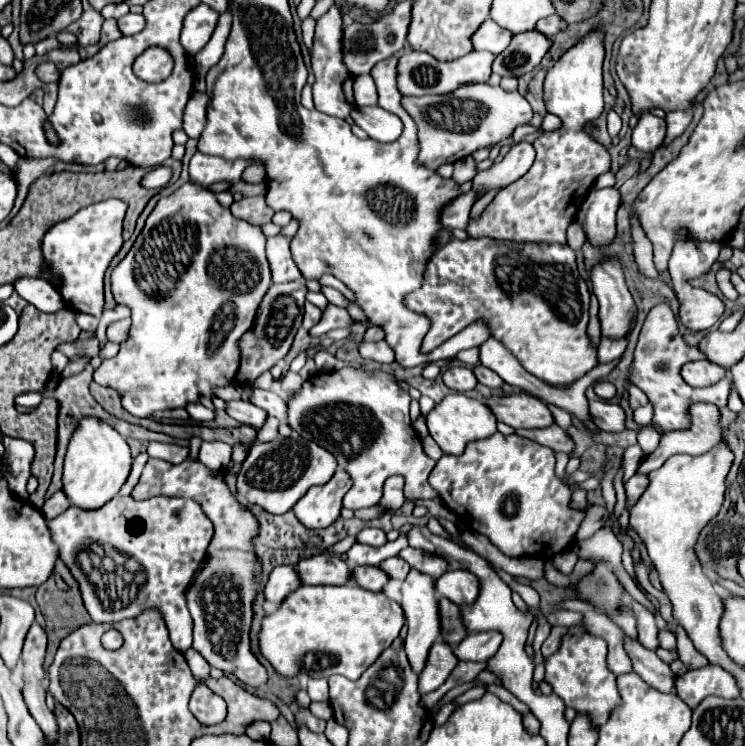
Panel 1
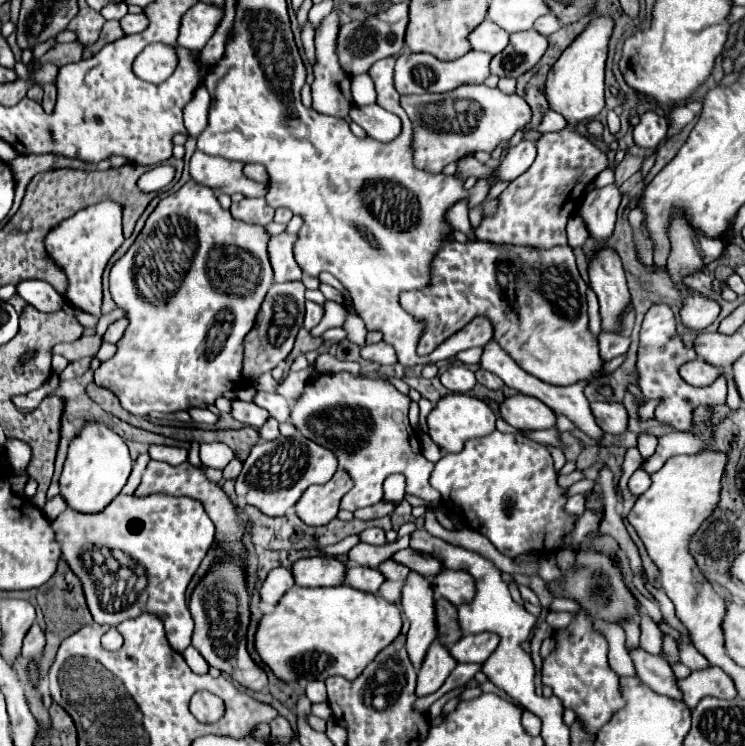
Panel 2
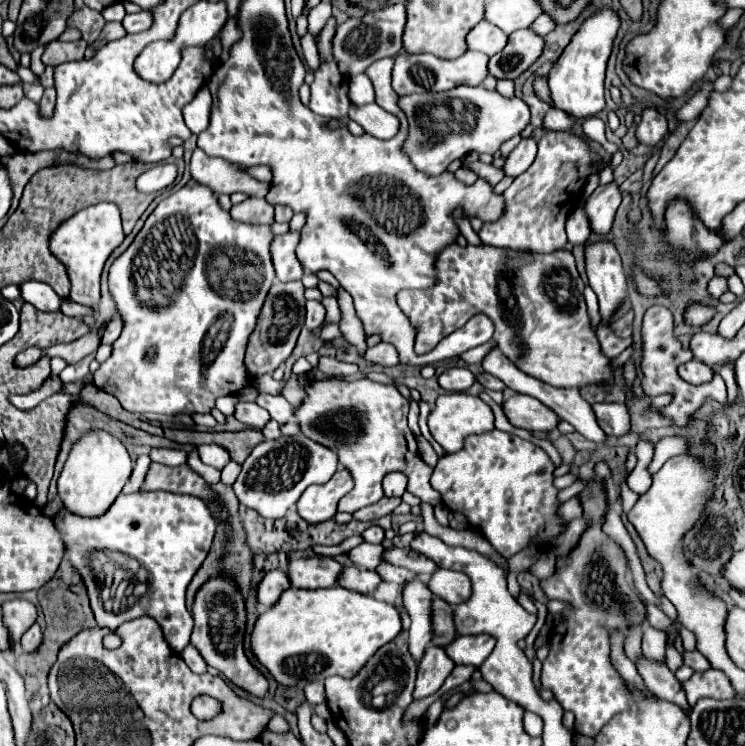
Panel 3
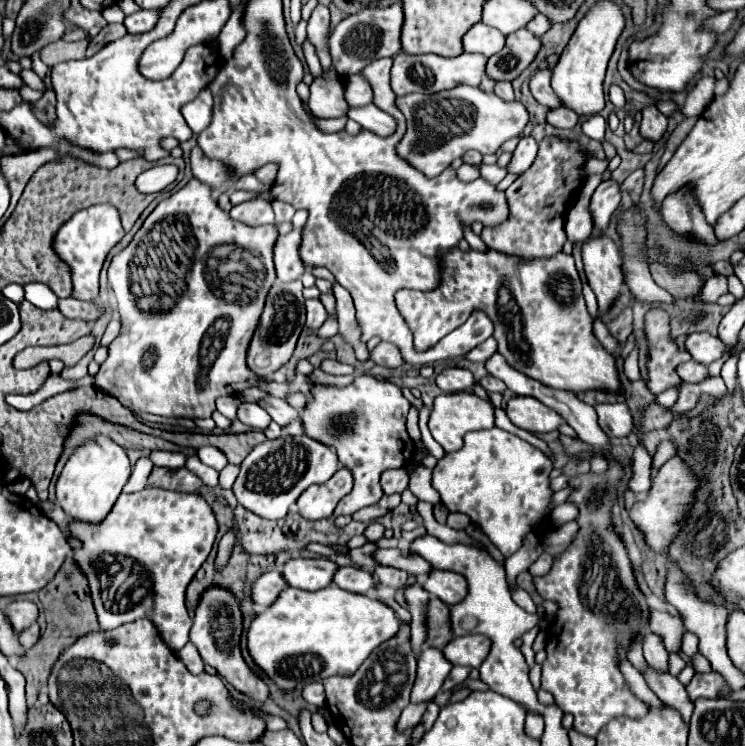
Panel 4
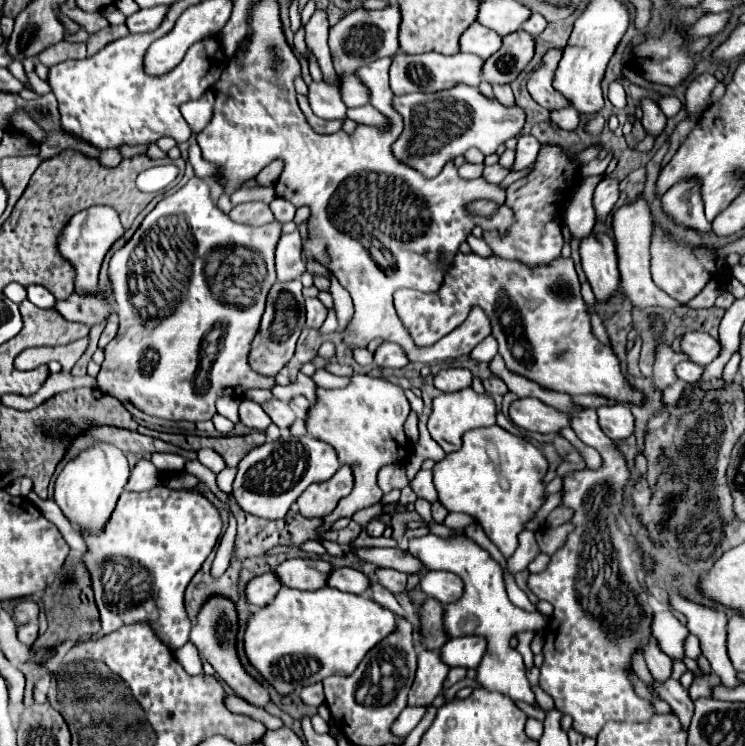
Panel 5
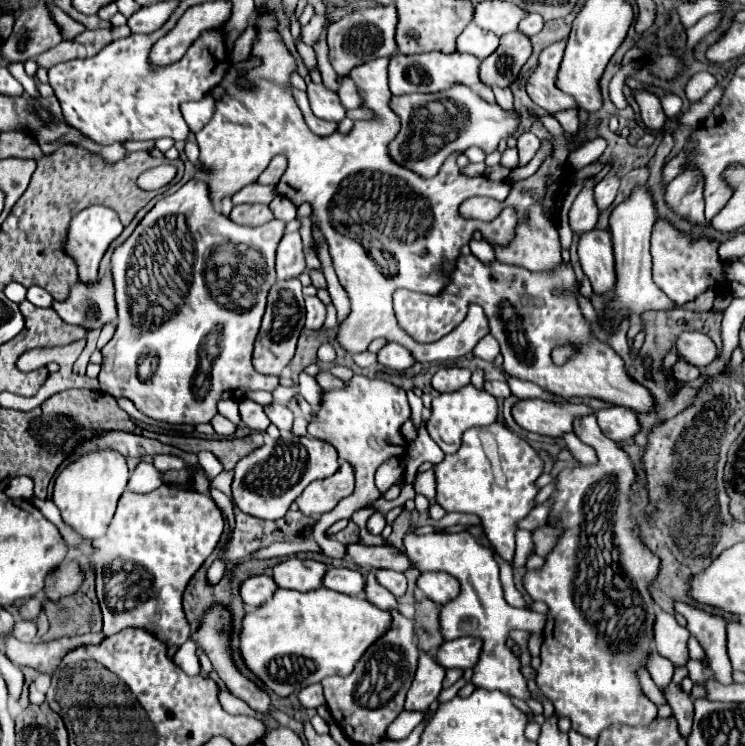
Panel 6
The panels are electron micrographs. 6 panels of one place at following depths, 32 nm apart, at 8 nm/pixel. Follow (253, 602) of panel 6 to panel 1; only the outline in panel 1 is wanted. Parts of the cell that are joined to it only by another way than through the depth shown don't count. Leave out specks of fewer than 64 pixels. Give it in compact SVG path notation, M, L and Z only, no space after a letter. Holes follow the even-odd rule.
M276 566L264 586L264 600L272 604L280 604L284 596L288 596L298 586L300 580L294 566Z

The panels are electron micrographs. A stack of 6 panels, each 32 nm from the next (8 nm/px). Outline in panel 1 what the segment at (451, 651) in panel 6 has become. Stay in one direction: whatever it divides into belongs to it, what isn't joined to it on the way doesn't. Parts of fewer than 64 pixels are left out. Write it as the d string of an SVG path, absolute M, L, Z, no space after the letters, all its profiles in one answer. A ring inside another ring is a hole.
M498 632L468 634L458 646L454 646L454 656L458 660L468 660L468 662L486 662L496 654L500 642L502 636Z

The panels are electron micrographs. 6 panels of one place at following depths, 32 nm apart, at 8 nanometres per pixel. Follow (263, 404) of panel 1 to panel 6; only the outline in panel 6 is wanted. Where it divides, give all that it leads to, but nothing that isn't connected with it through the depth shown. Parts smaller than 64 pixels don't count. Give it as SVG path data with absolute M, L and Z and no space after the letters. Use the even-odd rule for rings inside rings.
M274 402L274 404L270 404L270 406L264 406L264 410L266 410L270 422L272 422L274 426L278 426L280 432L284 432L284 434L290 434L290 432L292 432L294 414L292 414L286 406Z

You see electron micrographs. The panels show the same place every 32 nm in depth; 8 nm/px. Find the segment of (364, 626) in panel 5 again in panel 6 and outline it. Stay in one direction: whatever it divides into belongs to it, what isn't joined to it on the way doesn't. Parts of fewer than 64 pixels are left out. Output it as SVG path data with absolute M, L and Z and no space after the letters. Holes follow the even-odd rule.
M316 588L312 592L276 590L274 596L260 608L246 612L240 630L240 654L246 668L264 682L266 690L286 698L300 688L316 684L328 676L348 676L364 650L386 632L390 626L390 612L380 610L364 598L332 592L328 588Z

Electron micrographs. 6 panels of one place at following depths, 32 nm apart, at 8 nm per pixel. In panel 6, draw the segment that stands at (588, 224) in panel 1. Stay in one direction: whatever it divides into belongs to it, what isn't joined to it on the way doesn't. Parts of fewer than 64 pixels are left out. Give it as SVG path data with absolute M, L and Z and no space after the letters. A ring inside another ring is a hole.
M606 176L596 188L594 188L594 198L596 198L596 204L600 210L608 208L616 194L618 194L618 186L620 186L620 178L618 176Z

